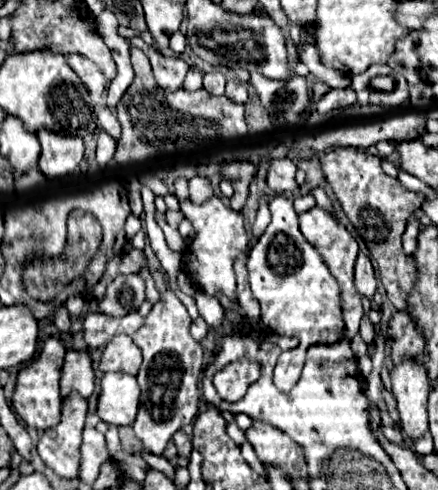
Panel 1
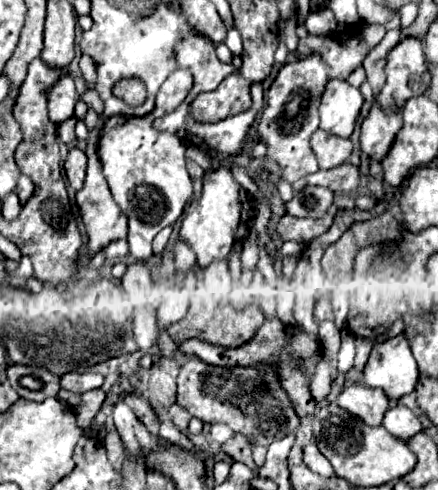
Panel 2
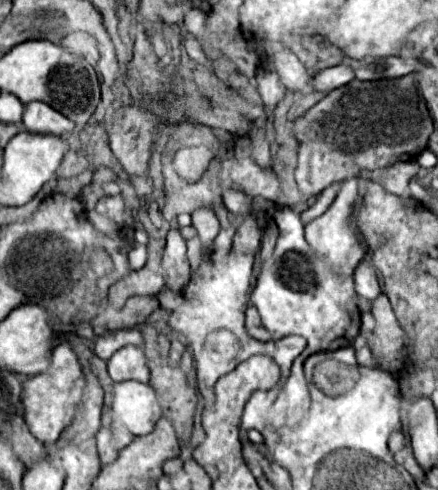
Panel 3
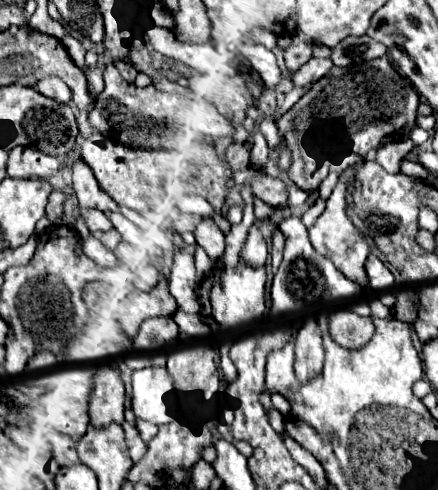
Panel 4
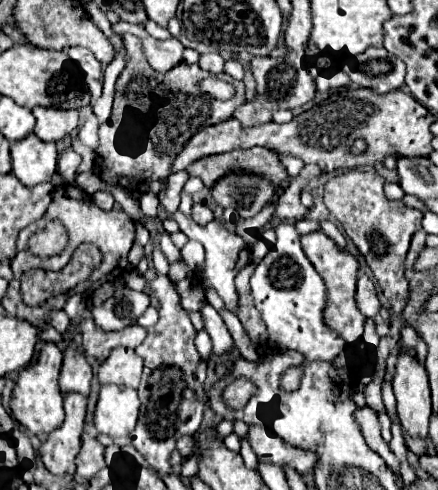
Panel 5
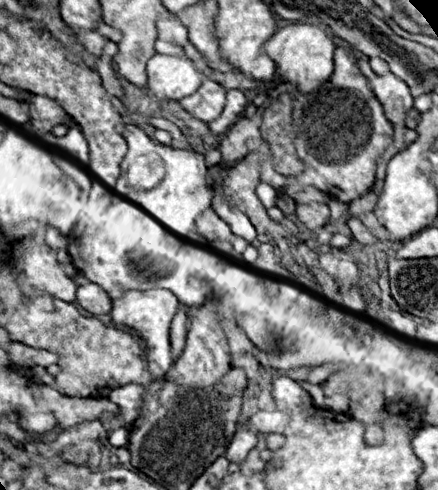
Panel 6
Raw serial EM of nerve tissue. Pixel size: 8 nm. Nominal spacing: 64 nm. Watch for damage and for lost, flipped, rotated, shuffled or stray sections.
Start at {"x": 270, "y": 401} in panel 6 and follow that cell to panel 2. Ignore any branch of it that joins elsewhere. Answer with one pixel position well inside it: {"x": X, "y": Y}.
{"x": 144, "y": 329}

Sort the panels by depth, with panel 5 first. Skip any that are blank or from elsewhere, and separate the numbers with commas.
5, 1, 2, 4, 3, 6

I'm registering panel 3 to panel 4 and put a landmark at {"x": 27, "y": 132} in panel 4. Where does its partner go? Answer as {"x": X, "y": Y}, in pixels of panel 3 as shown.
{"x": 49, "y": 89}

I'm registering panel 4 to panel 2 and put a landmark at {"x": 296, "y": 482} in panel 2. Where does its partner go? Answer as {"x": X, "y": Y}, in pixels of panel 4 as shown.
{"x": 67, "y": 65}

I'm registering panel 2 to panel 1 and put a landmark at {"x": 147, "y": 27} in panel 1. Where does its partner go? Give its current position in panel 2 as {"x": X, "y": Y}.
{"x": 247, "y": 488}

